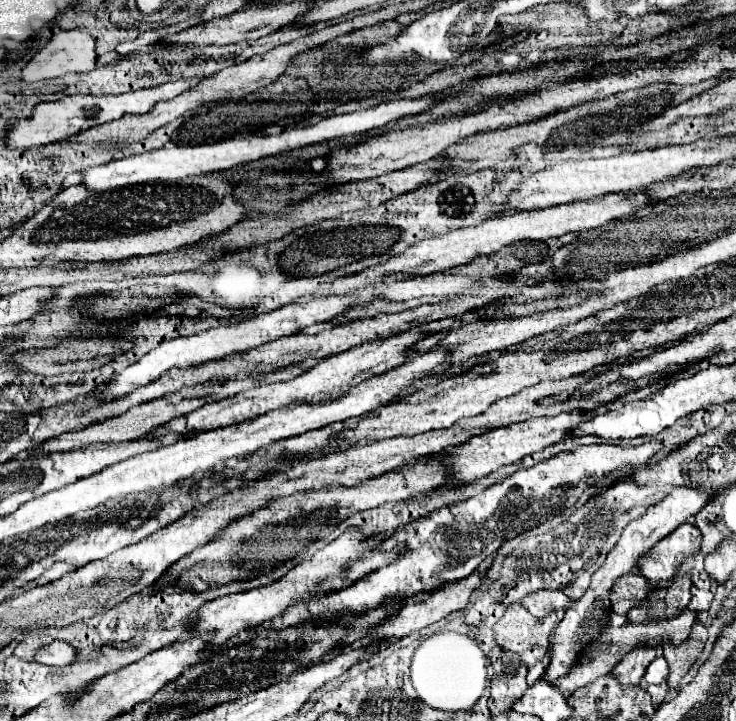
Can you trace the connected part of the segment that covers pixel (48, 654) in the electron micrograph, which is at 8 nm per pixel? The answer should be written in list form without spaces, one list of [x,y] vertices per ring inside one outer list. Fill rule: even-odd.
[[[51,641],[43,647],[39,647],[33,659],[41,665],[65,667],[71,663],[71,657],[75,657],[75,653],[71,653],[71,647],[65,641]]]

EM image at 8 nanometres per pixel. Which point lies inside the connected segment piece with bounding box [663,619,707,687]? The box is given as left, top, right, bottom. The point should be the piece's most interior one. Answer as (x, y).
(680, 657)

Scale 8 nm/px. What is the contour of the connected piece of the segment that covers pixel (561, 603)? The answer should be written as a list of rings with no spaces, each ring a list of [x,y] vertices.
[[[541,589],[541,591],[535,591],[527,597],[523,597],[519,601],[531,615],[535,617],[545,617],[549,615],[551,611],[557,611],[561,607],[565,607],[569,603],[567,597],[563,597],[561,591],[549,591],[549,589]]]

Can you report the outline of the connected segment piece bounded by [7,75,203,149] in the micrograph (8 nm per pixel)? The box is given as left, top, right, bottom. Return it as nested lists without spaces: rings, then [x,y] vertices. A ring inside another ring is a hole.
[[[191,77],[191,79],[181,79],[181,81],[173,81],[173,83],[165,83],[165,85],[157,85],[151,89],[141,89],[141,91],[131,91],[131,93],[123,93],[123,95],[115,95],[115,97],[93,97],[93,95],[67,95],[59,101],[53,103],[41,103],[33,109],[31,119],[19,119],[13,123],[13,127],[7,131],[7,143],[13,147],[21,147],[21,149],[31,149],[31,147],[41,147],[41,145],[49,145],[49,143],[59,143],[65,141],[81,131],[87,131],[95,125],[101,123],[111,123],[121,119],[123,115],[143,115],[149,113],[155,103],[159,101],[167,101],[167,99],[175,99],[177,95],[197,87],[203,81],[201,77]]]

